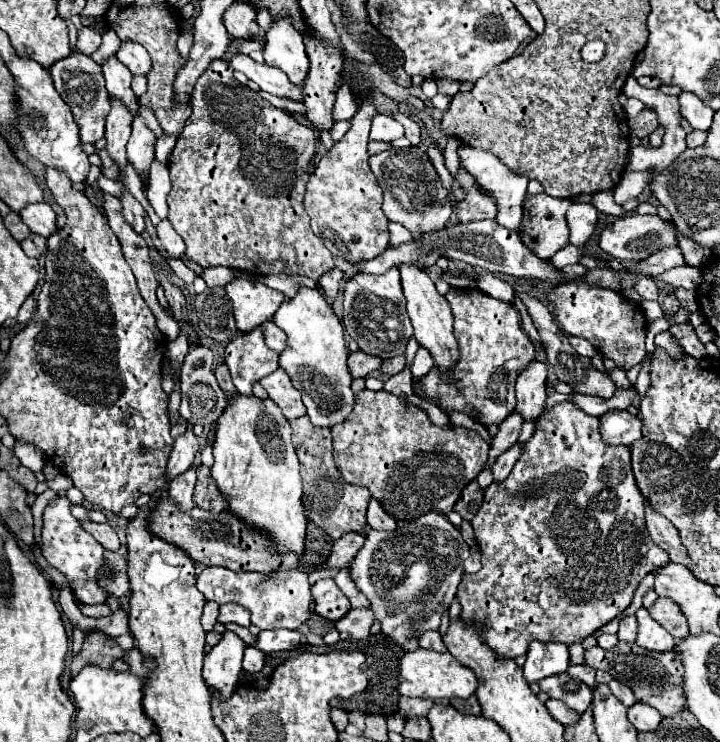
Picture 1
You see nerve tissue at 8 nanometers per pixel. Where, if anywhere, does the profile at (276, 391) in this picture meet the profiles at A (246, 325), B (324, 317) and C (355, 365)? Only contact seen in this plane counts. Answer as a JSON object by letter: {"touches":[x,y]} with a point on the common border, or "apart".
{"A":"apart","B":{"touches":[294,388]},"C":"apart"}

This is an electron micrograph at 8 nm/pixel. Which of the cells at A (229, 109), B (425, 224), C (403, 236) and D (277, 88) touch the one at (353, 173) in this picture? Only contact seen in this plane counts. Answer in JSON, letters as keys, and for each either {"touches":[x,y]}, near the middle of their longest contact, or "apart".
{"A":{"touches":[309,219]},"B":{"touches":[380,188]},"C":{"touches":[389,232]},"D":"apart"}

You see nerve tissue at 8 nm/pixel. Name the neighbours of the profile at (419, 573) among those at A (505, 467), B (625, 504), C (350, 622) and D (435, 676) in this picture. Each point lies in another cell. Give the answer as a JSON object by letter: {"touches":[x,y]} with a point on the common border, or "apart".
{"A":"apart","B":{"touches":[459,584]},"C":{"touches":[373,613]},"D":{"touches":[412,649]}}

